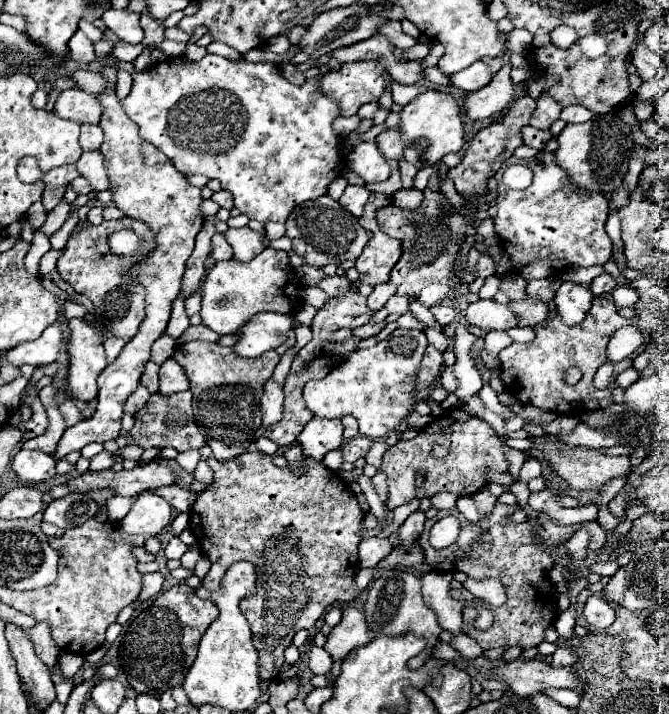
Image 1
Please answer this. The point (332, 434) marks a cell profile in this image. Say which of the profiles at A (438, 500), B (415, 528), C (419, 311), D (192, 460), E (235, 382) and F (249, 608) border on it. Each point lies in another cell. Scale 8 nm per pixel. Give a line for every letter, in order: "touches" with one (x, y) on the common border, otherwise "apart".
A: apart
B: apart
C: apart
D: apart
E: apart
F: touches (307, 454)

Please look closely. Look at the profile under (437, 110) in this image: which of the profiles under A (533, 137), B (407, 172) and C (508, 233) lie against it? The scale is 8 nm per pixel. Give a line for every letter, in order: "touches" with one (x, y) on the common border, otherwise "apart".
A: apart
B: touches (411, 162)
C: apart

